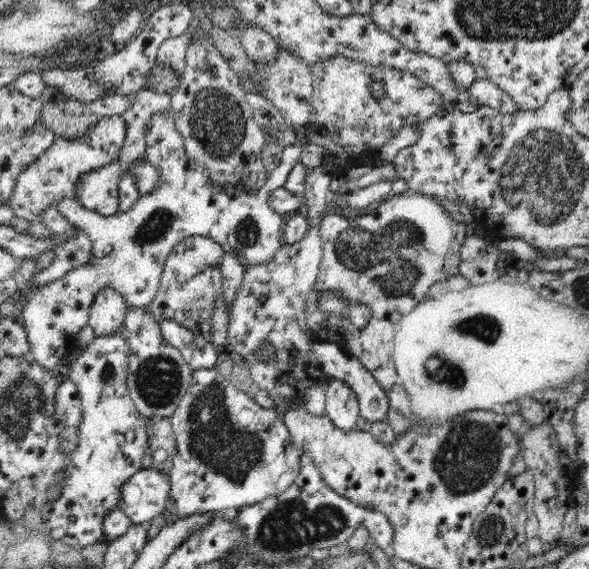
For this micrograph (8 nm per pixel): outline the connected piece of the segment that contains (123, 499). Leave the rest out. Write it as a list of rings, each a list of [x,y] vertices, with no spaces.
[[[151,466],[132,474],[120,490],[119,507],[133,524],[156,526],[170,511],[170,481],[166,468]]]

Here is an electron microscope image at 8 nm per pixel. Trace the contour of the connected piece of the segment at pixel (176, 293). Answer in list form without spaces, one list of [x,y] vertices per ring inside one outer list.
[[[186,237],[168,254],[162,272],[158,293],[145,308],[158,323],[174,320],[196,334],[208,337],[213,332],[213,311],[217,297],[221,294],[221,262],[224,249],[208,237]]]

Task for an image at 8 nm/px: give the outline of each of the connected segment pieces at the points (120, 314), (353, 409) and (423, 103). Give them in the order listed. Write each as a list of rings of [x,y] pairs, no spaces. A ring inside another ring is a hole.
[[[110,288],[96,294],[91,305],[86,336],[104,336],[120,332],[128,307],[124,298]]]
[[[330,378],[325,387],[325,412],[340,430],[358,428],[359,404],[353,389],[342,380]]]
[[[334,55],[316,61],[310,66],[310,72],[313,80],[313,94],[309,122],[305,130],[306,144],[311,148],[319,149],[318,164],[332,177],[344,176],[349,169],[367,163],[367,159],[374,152],[378,152],[378,148],[382,148],[382,144],[392,134],[410,123],[428,120],[445,104],[443,96],[426,82],[388,65],[372,66],[348,57]],[[374,82],[384,84],[386,97],[381,98],[381,101],[374,99],[371,86]]]

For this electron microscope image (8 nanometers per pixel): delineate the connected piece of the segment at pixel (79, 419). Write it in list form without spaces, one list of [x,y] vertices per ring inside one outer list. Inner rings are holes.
[[[62,377],[56,392],[56,416],[66,427],[78,428],[83,422],[82,399],[78,387],[67,377]]]

